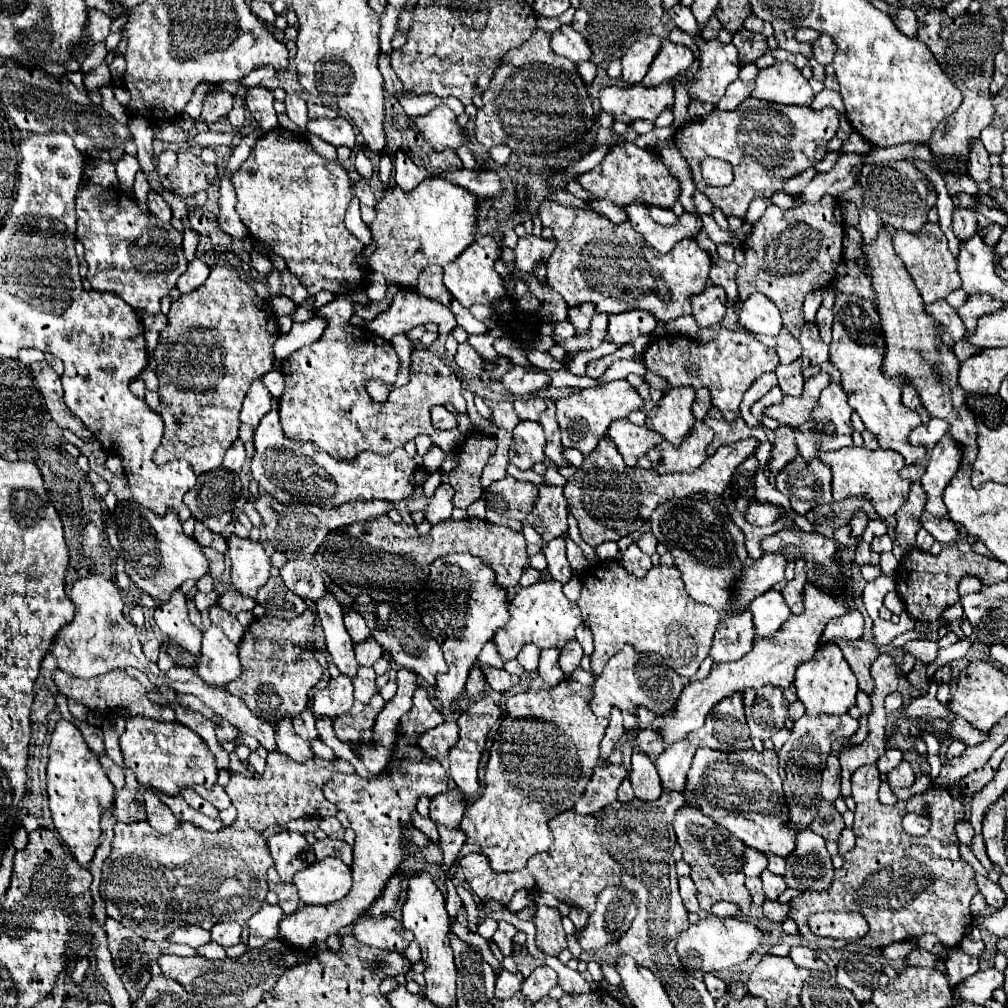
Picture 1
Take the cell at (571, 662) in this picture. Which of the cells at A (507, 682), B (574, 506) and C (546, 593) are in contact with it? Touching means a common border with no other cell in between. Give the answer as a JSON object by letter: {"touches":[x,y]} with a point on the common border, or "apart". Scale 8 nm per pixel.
{"A":"apart","B":"apart","C":{"touches":[567,641]}}

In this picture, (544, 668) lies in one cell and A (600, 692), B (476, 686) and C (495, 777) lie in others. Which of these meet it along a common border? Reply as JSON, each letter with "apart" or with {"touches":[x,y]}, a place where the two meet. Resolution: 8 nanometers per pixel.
{"A":"apart","B":"apart","C":{"touches":[557,683]}}

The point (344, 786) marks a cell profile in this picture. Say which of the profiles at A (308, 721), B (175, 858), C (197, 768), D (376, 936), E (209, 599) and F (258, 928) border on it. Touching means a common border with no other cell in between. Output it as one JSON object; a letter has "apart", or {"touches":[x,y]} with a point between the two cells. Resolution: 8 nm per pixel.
{"A":"apart","B":{"touches":[325,783]},"C":"apart","D":{"touches":[353,921]},"E":"apart","F":{"touches":[279,925]}}

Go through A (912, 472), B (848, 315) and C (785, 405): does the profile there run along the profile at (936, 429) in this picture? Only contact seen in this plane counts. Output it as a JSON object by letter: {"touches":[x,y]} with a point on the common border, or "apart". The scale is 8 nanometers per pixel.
{"A":"apart","B":{"touches":[916,444]},"C":"apart"}

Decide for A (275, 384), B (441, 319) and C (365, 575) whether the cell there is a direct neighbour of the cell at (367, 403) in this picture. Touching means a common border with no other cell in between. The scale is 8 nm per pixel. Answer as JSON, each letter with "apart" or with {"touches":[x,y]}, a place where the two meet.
{"A":{"touches":[284,382]},"B":{"touches":[376,335]},"C":"apart"}

